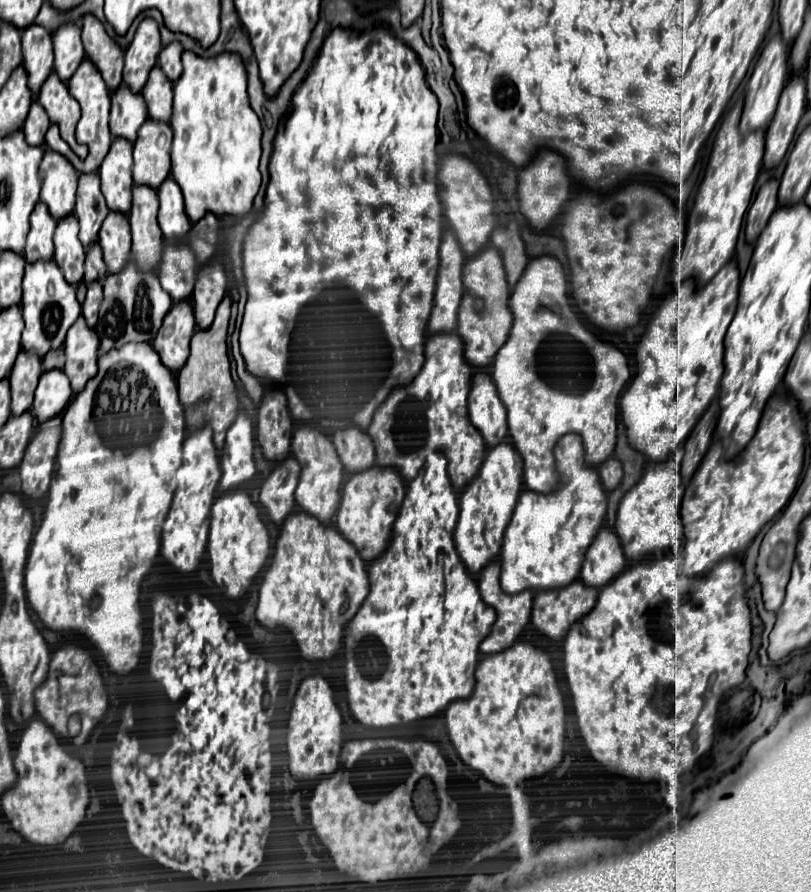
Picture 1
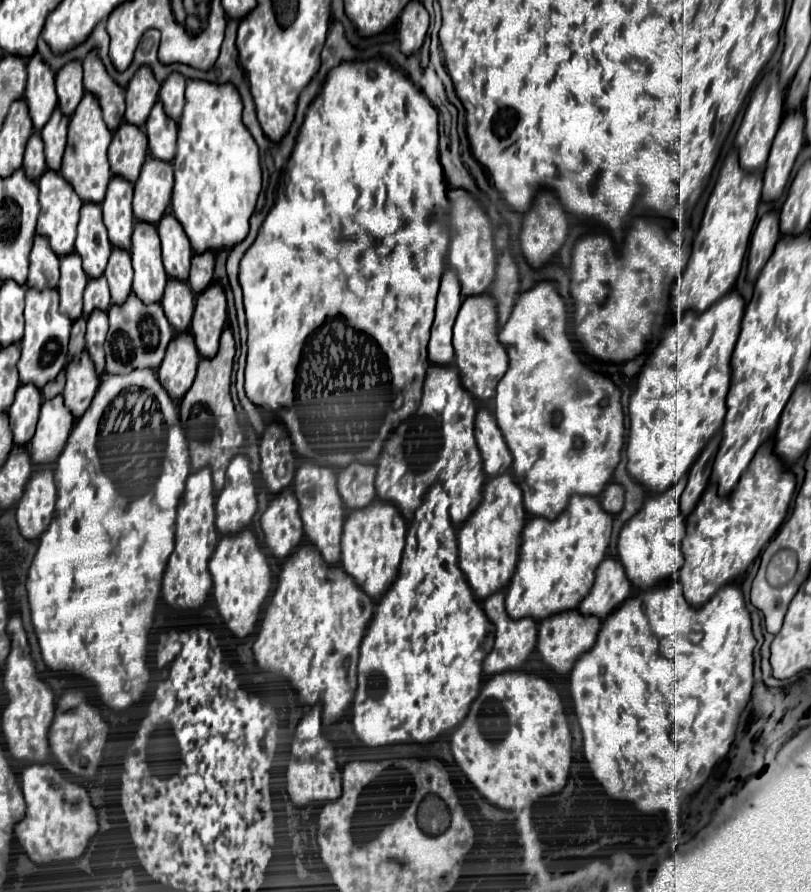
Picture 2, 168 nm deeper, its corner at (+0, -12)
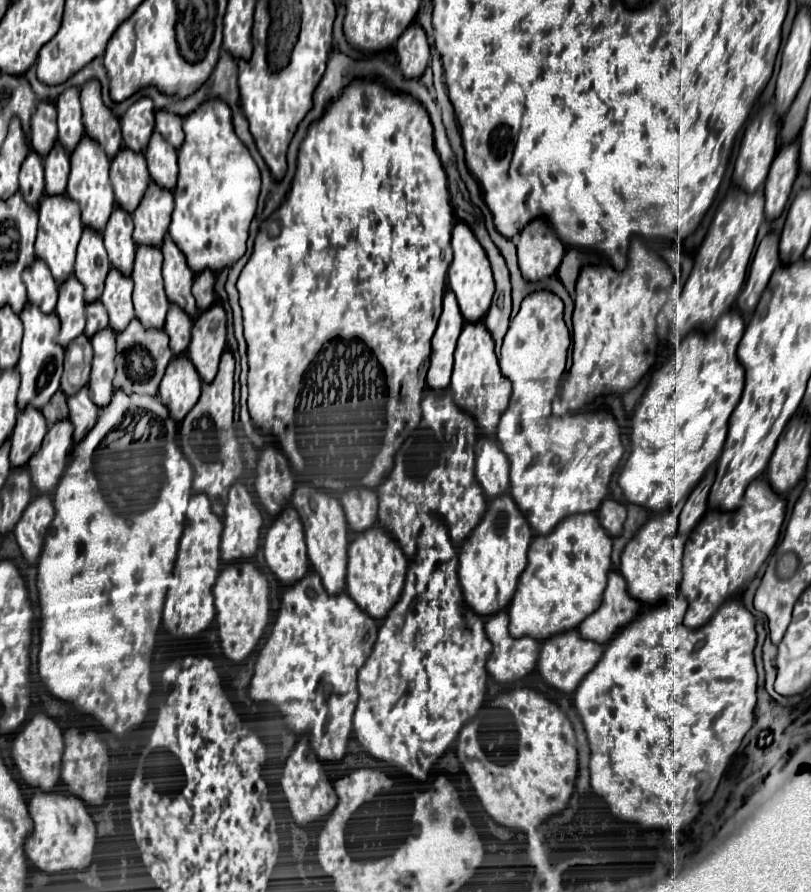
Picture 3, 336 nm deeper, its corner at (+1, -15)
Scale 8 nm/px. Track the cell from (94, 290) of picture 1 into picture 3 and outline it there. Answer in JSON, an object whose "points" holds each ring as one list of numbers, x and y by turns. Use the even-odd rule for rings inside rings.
{"points":[[110,327,98,331,98,335,94,335,92,339,92,347,94,347,94,361,92,361,92,373,90,373,90,395,92,401,98,407,104,407,114,393,112,387,112,379,114,379,114,355,116,355,116,343,114,343,116,333,110,331]]}

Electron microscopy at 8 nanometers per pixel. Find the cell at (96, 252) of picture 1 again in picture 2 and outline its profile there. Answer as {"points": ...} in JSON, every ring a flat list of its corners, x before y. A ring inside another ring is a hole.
{"points":[[89,280,85,288,85,304,83,304,83,316,87,318,93,310,103,310,107,312,111,306,111,296,107,292,107,280]]}

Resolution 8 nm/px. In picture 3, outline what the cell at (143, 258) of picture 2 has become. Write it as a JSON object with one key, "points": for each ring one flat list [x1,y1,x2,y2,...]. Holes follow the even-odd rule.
{"points":[[152,245,136,247,132,271,134,309,144,327,162,327,170,301,162,287,162,251]]}

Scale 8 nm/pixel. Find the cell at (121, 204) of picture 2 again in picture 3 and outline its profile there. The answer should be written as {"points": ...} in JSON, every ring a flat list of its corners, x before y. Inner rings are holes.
{"points":[[120,205,114,207,106,227,104,227,104,247,108,251,108,257,116,269,120,269,124,275,130,275,136,243,132,241,132,215,124,211]]}

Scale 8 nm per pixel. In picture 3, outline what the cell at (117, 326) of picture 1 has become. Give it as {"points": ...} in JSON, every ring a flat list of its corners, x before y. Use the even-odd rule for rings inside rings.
{"points":[[134,317,126,331,116,333,116,377,114,387,122,387,126,393,140,393,140,395,156,395,160,379,166,371,166,365,174,357,168,347,166,333,158,329,144,329,142,323],[154,359,154,361,152,361]]}

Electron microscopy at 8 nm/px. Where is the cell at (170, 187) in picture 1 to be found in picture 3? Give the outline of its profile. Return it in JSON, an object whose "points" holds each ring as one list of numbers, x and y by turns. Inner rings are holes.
{"points":[[164,237,164,243,162,243,160,249,162,249,162,255,164,255,162,275,164,275,164,289,166,289,168,299,172,303,180,305,190,317,196,317,198,309,196,309,194,297,190,293,194,273,190,271,186,257,182,255,178,245,170,237]]}

